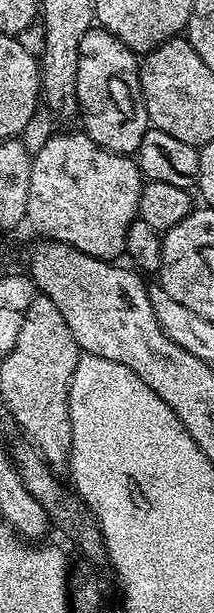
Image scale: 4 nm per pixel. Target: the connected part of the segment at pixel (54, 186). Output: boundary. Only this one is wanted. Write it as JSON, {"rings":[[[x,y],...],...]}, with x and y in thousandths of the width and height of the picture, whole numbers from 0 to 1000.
{"rings":[[[252,214],[206,240],[154,251],[140,271],[150,292],[131,292],[121,361],[196,390],[332,400],[411,416],[463,419],[472,426],[533,426],[584,414],[598,370],[640,356],[654,312],[673,300],[664,281],[621,254],[467,240],[397,214]]]}

